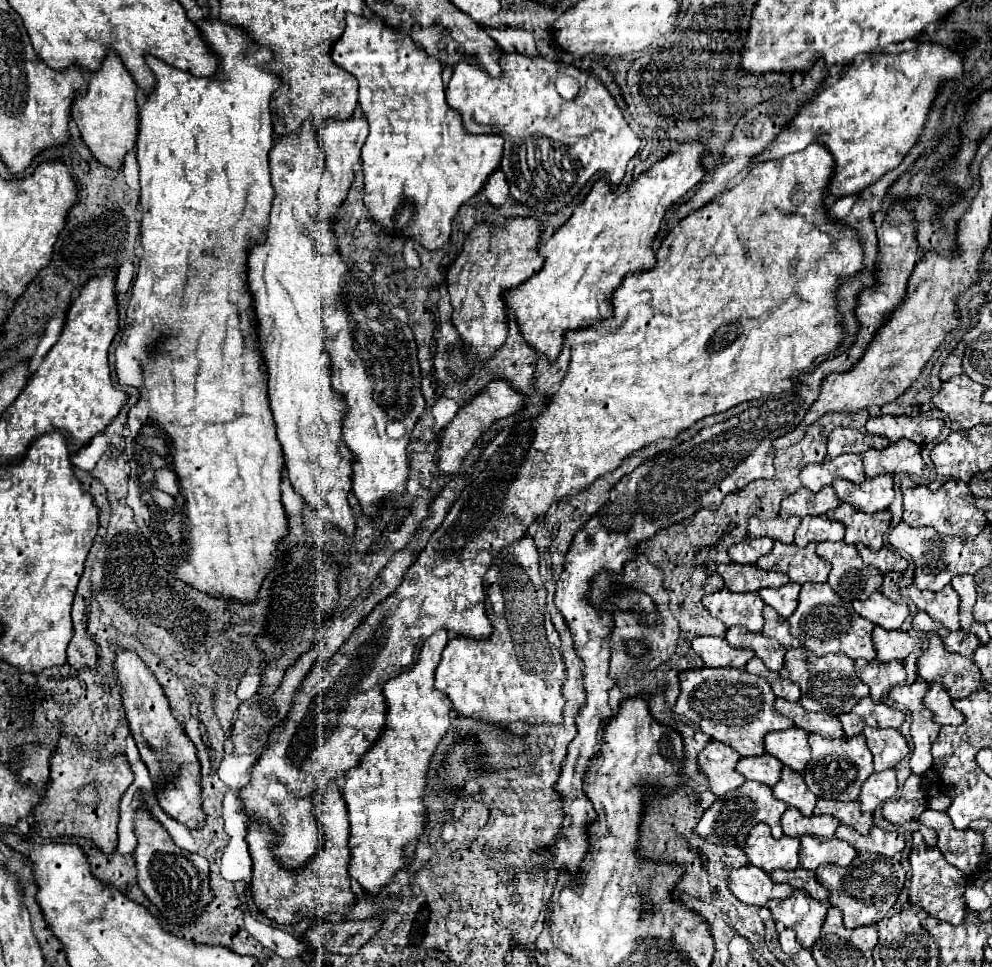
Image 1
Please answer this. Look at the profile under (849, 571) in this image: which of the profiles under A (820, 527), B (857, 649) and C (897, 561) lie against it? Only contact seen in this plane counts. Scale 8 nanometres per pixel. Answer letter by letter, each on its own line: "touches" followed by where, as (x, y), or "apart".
A: touches (830, 541)
B: touches (837, 593)
C: touches (864, 562)

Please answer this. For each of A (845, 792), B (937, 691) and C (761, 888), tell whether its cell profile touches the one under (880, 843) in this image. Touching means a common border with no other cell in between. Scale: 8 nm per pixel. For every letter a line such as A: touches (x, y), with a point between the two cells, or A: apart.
A: apart
B: apart
C: apart

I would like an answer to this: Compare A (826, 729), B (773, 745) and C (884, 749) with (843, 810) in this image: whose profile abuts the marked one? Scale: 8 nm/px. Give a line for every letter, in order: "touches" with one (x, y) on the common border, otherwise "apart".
A: apart
B: apart
C: apart

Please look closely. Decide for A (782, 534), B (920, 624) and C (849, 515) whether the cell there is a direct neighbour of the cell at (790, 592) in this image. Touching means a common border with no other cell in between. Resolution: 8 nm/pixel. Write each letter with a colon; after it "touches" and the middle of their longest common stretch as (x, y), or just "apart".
A: apart
B: apart
C: apart

